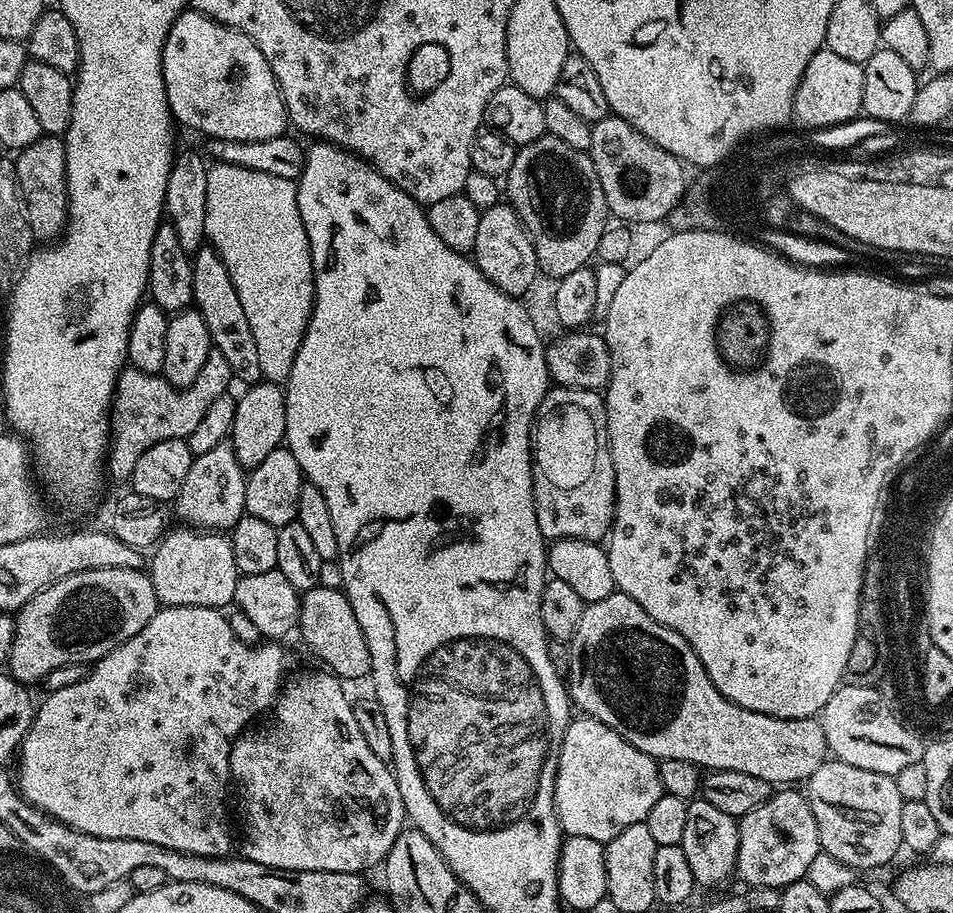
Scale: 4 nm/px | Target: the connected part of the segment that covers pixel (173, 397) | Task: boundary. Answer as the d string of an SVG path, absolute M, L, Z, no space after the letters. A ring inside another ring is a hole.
M215 350L210 358L206 358L202 370L198 370L198 378L194 378L189 388L175 388L163 375L125 367L116 379L116 395L112 401L112 435L106 457L107 471L127 481L134 470L134 462L138 462L138 458L142 458L152 444L166 442L170 438L183 440L188 437L198 427L198 422L202 422L211 404L229 391L228 383L233 383L233 380L230 362L226 362L224 355Z

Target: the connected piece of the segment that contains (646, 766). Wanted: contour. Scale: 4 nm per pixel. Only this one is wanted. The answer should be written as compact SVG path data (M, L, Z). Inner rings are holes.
M581 715L569 723L558 754L554 782L556 817L565 837L594 838L605 845L626 826L643 824L654 802L665 795L660 766L650 754L638 750L610 726Z

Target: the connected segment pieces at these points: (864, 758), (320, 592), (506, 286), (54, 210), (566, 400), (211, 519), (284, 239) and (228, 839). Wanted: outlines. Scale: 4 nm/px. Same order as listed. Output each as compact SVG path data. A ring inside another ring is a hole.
M845 683L837 688L830 702L826 702L818 719L826 734L829 753L850 766L858 766L858 770L874 770L894 778L898 770L924 759L916 740L908 735L890 707L872 688Z
M321 586L303 593L300 598L300 623L298 633L308 643L308 648L321 660L323 667L341 681L360 680L372 671L370 648L366 646L366 634L350 610L350 602L341 589Z
M507 202L495 204L481 211L478 238L474 238L470 256L476 261L478 270L486 274L489 282L508 296L523 296L530 282L534 281L538 274L532 240L528 237L528 231L524 229L518 214Z
M41 134L30 146L14 156L16 185L20 187L24 211L37 241L52 242L63 233L68 222L68 183L66 182L66 150L59 136Z
M556 386L544 395L532 430L532 489L534 514L538 514L538 530L542 530L545 541L576 538L600 542L609 535L616 514L616 479L608 448L604 397L599 391Z
M225 442L195 457L180 495L174 501L181 525L197 530L230 530L245 515L246 470L238 462L231 443Z
M213 163L206 174L206 226L204 234L207 243L216 249L222 258L226 270L230 274L230 282L234 282L234 290L238 290L238 299L242 302L242 310L250 321L250 331L254 333L254 343L258 346L258 362L260 375L268 382L287 381L294 358L298 354L298 346L304 337L308 320L312 316L312 303L316 287L314 286L314 270L312 269L312 251L308 248L306 226L302 226L302 214L298 214L298 194L296 185L286 178L274 178L274 174L264 174L258 170L248 170L246 166L230 166Z
M178 606L177 608L161 607L154 614L154 618L150 618L150 622L146 622L146 626L142 626L142 630L138 630L138 634L134 634L134 638L130 638L126 642L122 642L122 646L118 646L114 650L110 650L110 654L106 654L101 660L96 661L88 669L88 673L80 682L75 682L72 686L66 686L60 690L48 692L45 700L39 701L38 707L35 709L32 717L32 725L26 734L26 738L20 743L20 751L18 753L18 761L20 760L20 776L18 772L18 787L20 793L26 797L35 808L42 809L47 816L53 816L56 820L61 820L66 826L70 826L79 832L86 834L94 834L98 838L138 838L138 842L154 842L154 846L166 846L170 850L178 850L186 854L198 854L199 856L226 856L233 851L232 848L232 832L228 829L228 816L224 813L224 799L228 796L228 788L232 779L232 771L230 770L230 754L232 753L232 743L253 723L259 712L264 712L273 707L276 703L276 697L280 694L280 689L286 679L286 671L284 672L284 648L280 642L261 642L255 646L242 642L238 638L234 638L234 630L230 626L227 615L218 608L203 608L202 606Z

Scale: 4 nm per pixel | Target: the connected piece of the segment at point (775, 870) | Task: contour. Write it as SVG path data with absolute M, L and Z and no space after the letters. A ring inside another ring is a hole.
M776 790L762 806L750 810L750 814L739 817L737 877L745 880L748 888L785 888L790 882L805 879L810 862L822 855L818 838L818 822L814 822L814 810L810 810L808 797L800 790Z

